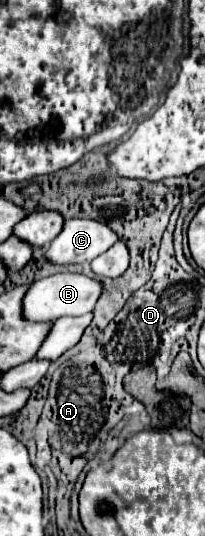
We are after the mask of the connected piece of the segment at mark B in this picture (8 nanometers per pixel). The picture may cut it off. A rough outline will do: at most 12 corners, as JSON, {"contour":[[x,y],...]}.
{"contour":[[79,273],[35,281],[27,321],[89,313],[101,283]]}

